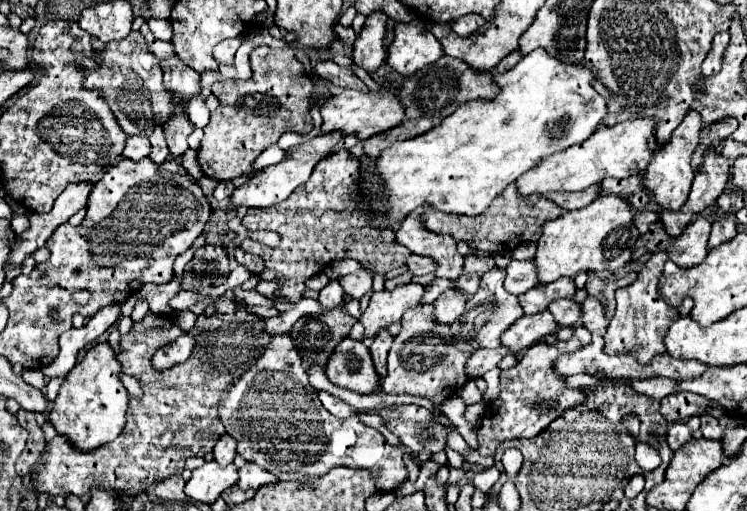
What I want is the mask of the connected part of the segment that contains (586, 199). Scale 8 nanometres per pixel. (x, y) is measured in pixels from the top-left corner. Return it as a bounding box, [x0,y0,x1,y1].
[546,185,600,209]

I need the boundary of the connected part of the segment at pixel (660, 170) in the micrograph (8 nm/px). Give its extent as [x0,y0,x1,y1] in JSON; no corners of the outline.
[644,111,702,209]

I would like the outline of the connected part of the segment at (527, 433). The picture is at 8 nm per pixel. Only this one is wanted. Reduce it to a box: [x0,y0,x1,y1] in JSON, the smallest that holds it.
[478,325,590,455]

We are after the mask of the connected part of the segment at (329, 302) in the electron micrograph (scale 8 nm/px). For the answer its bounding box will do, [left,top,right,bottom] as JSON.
[318,279,344,309]

